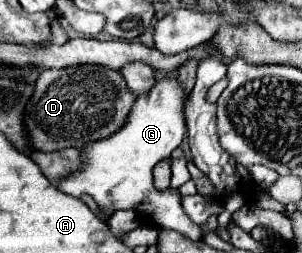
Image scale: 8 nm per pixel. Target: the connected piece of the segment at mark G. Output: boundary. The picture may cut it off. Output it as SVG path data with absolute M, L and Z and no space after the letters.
M161 79L155 83L155 87L147 93L147 95L141 95L137 97L135 105L133 105L133 111L129 115L129 123L125 123L125 127L121 127L121 131L117 131L115 135L107 137L107 139L99 139L99 143L89 143L85 149L83 149L83 167L77 175L69 175L65 179L59 181L59 189L63 193L69 193L73 197L79 197L83 193L91 195L97 205L105 211L105 213L113 213L117 209L135 209L137 213L141 215L155 215L155 223L159 227L167 227L167 229L173 229L173 231L179 231L179 233L185 233L185 235L201 235L201 227L195 225L181 209L181 195L175 191L175 189L167 189L163 193L155 191L153 189L153 167L161 161L161 159L167 159L173 149L179 147L179 143L183 141L183 133L185 133L185 115L183 115L183 105L185 105L185 99L187 95L183 93L183 89L179 87L177 79Z

